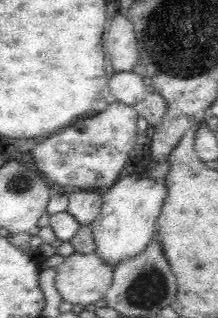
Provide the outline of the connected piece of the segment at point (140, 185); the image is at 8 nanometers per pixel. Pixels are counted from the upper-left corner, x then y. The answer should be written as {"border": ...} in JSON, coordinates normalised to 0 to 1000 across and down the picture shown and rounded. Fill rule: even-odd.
{"border":[[[656,544],[546,560],[468,607],[468,648],[445,686],[413,704],[431,796],[459,821],[523,843],[560,821],[633,808],[716,736],[716,698],[752,642],[752,563],[706,569]]]}

